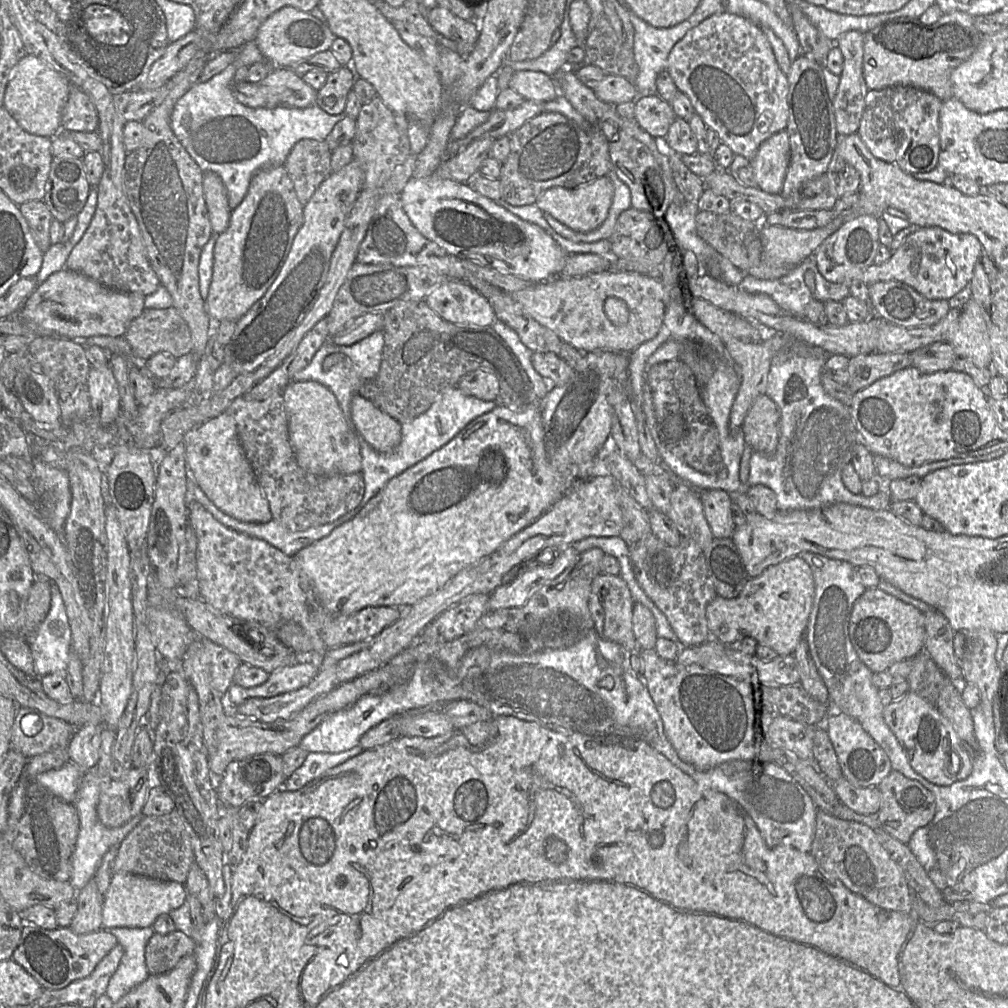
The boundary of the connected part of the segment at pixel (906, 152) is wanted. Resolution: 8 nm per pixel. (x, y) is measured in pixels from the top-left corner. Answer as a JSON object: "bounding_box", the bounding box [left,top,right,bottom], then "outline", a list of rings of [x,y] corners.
{"bounding_box":[857,86,942,175],"outline":[[[908,86],[869,90],[857,133],[874,157],[893,163],[910,175],[930,172],[939,160],[942,103],[934,94]]]}

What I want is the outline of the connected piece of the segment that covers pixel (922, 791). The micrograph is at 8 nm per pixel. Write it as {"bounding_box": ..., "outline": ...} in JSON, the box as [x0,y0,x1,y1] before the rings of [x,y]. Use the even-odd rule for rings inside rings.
{"bounding_box":[876,769,935,844],"outline":[[[892,769],[877,788],[881,794],[881,802],[876,816],[881,829],[900,842],[907,844],[917,829],[926,826],[933,819],[935,815],[934,796],[918,781],[909,779]]]}

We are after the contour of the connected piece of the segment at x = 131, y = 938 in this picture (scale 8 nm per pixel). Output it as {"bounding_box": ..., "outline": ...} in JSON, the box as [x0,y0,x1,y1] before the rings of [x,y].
{"bounding_box":[105,927,155,1004],"outline":[[[114,927],[106,930],[116,937],[118,944],[124,949],[120,963],[109,979],[105,992],[114,1004],[148,978],[145,947],[155,931],[151,927]]]}

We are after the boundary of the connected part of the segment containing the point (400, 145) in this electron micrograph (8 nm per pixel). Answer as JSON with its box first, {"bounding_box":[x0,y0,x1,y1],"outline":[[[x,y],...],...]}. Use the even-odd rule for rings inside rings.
{"bounding_box":[352,95,412,190],"outline":[[[376,95],[370,102],[363,104],[356,120],[356,133],[352,140],[354,159],[365,173],[363,190],[381,187],[412,154],[407,131],[399,128],[394,113]]]}

